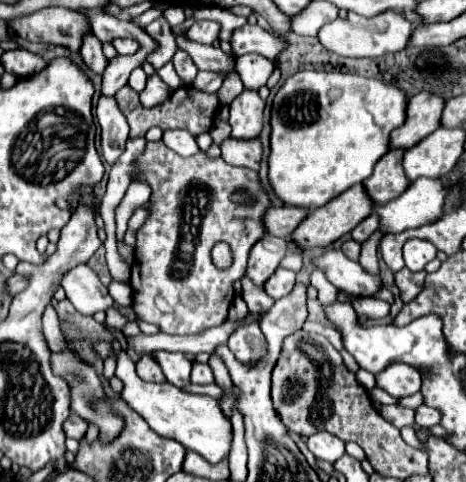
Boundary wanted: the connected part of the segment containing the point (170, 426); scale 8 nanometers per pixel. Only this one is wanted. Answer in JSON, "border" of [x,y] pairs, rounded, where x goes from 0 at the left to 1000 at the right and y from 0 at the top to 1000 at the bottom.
{"border":[[[204,710],[200,714],[200,730],[208,734],[212,747],[230,747],[234,739],[247,739],[251,747],[251,768],[247,780],[264,793],[264,809],[260,809],[260,826],[307,867],[315,871],[315,880],[324,884],[328,896],[337,896],[350,909],[367,909],[380,913],[384,921],[393,921],[397,929],[418,934],[423,942],[431,942],[444,959],[466,963],[479,950],[491,946],[491,929],[496,929],[496,876],[479,863],[470,834],[453,822],[423,822],[423,817],[401,817],[376,801],[367,801],[363,793],[354,797],[315,797],[307,793],[294,772],[290,772],[290,751],[273,739],[273,730],[255,726],[247,730],[238,710]]]}

